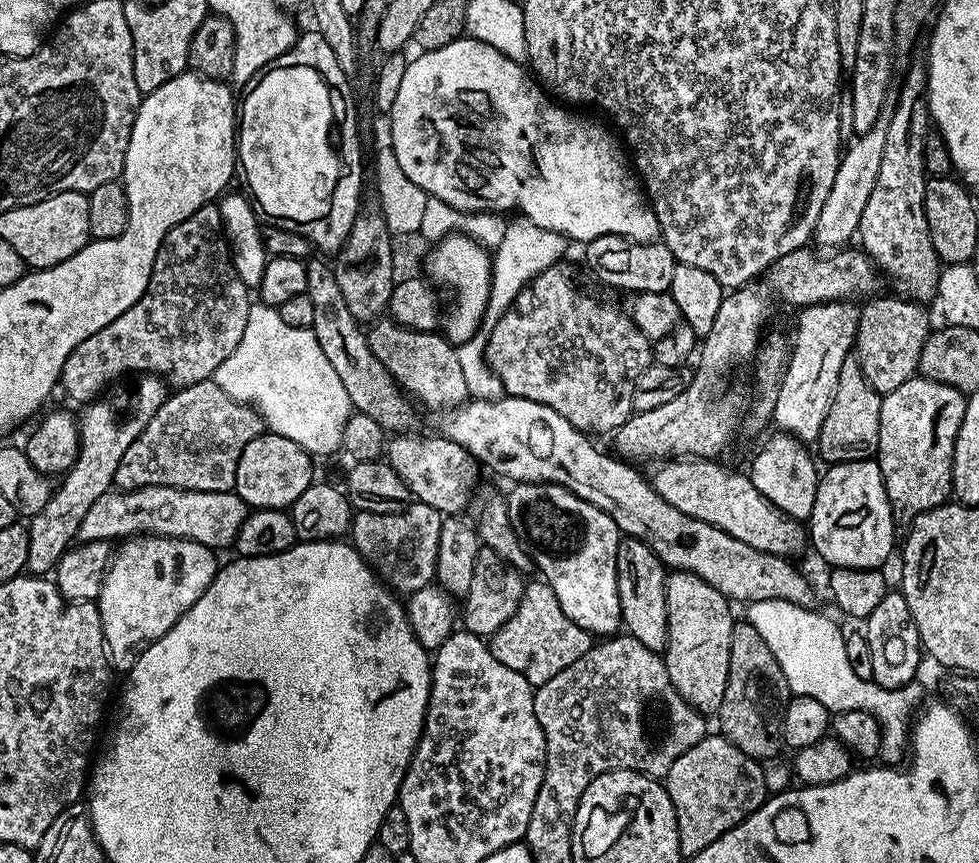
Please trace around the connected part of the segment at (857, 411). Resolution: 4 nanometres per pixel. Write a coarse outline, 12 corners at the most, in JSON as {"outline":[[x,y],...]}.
{"outline":[[849,354],[814,441],[828,466],[873,459],[881,393]]}

